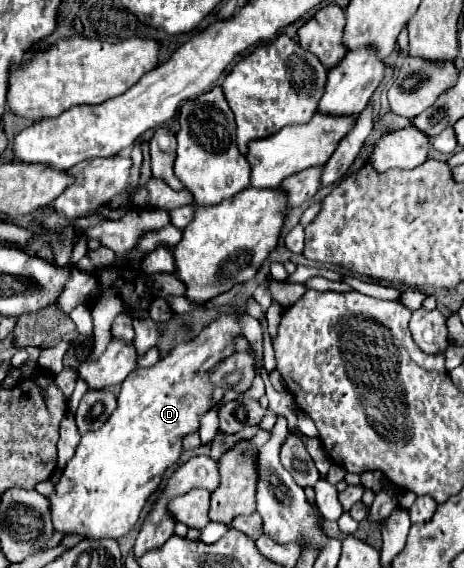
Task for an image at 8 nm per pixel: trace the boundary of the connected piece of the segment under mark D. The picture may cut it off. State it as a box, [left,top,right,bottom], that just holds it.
[47,304,245,540]

